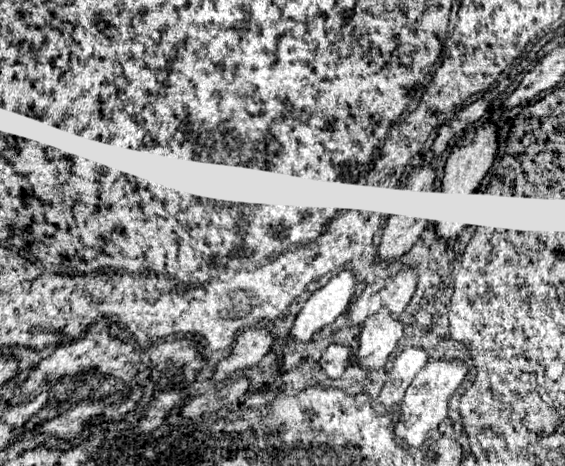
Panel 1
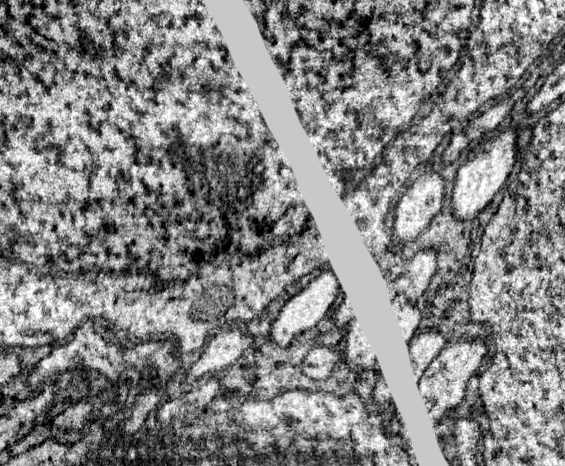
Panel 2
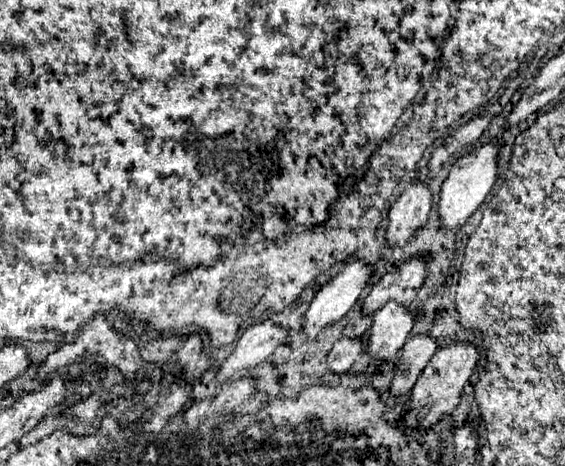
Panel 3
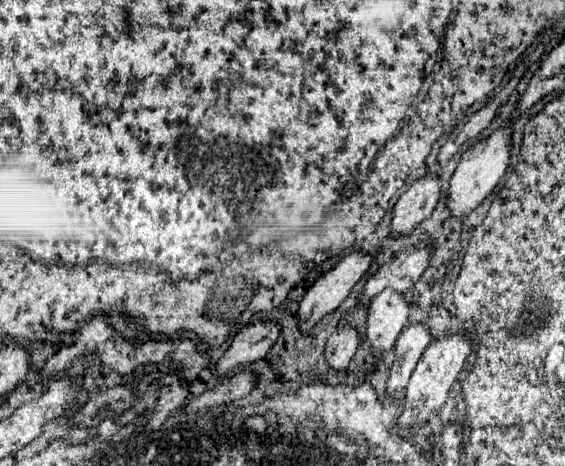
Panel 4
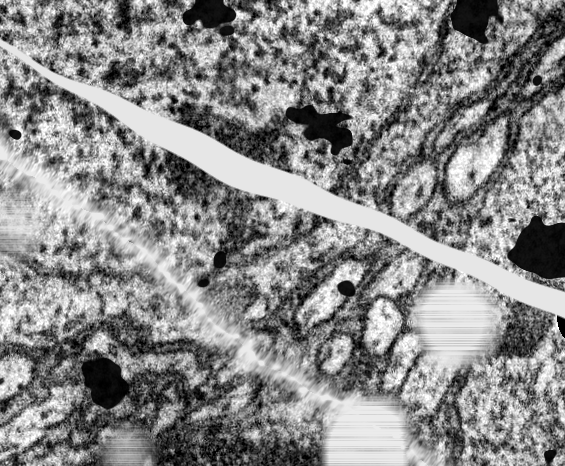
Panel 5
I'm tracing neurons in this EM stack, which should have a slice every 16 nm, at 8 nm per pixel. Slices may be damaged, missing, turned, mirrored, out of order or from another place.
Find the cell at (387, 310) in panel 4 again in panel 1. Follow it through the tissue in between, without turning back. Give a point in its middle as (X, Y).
(378, 338)

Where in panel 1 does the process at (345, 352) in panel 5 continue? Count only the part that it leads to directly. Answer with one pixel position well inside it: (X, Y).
(334, 362)

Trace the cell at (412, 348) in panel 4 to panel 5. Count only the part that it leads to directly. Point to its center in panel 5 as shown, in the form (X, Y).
(403, 355)

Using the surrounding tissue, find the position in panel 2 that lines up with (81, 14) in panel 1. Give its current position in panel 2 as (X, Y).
(65, 31)

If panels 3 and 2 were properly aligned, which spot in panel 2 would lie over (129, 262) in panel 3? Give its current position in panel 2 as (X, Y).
(116, 270)

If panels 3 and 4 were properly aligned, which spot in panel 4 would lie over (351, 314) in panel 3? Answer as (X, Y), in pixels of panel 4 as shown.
(345, 306)

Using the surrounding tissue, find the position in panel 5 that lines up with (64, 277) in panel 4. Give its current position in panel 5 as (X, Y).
(66, 288)

